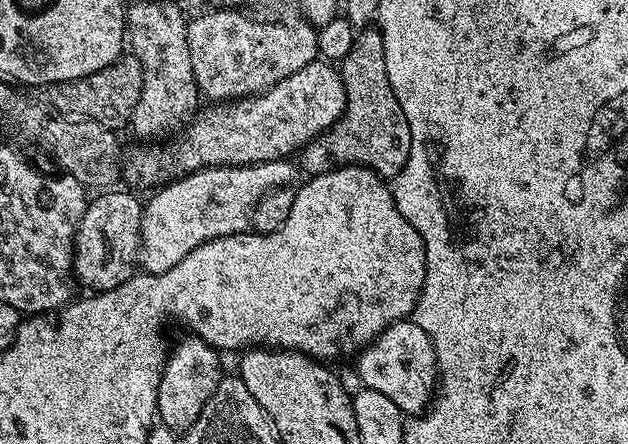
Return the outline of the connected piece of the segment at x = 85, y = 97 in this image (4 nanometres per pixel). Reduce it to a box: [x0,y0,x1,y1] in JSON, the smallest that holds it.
[48,54,144,130]

